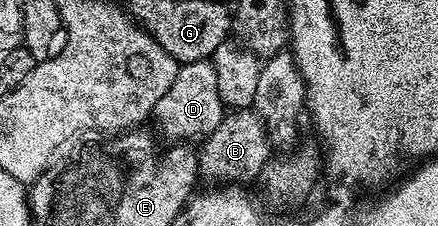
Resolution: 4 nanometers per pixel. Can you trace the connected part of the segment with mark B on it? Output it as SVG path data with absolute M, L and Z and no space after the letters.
M238 108L227 113L214 131L207 134L198 154L198 168L203 179L222 178L226 184L246 184L249 178L267 169L272 157L270 139L262 119L250 108Z

